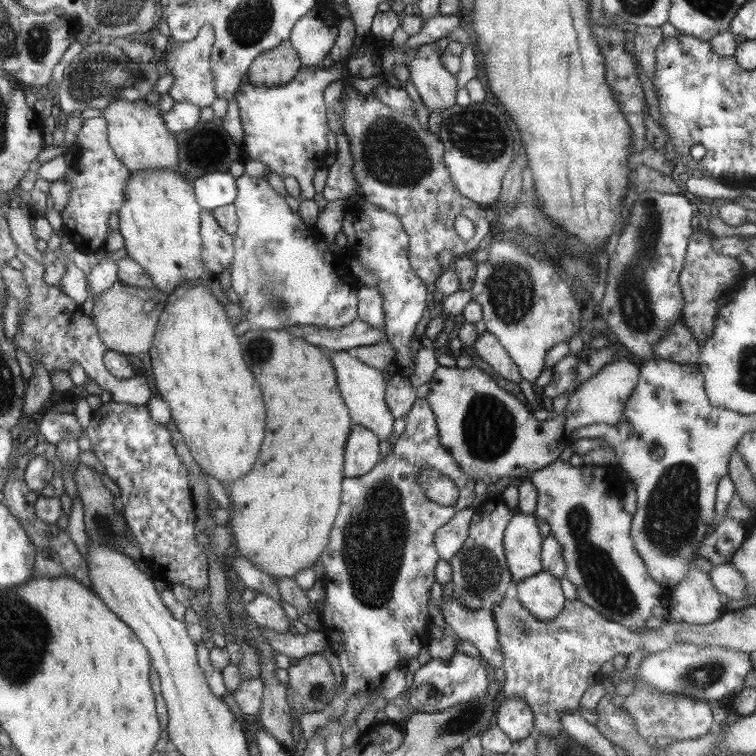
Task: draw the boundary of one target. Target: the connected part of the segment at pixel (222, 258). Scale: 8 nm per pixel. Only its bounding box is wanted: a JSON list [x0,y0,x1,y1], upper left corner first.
[203,209,234,277]

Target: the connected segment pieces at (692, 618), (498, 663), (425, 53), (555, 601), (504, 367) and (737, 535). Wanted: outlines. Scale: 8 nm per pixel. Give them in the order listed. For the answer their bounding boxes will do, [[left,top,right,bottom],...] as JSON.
[[664,566,724,625],[438,600,504,667],[407,43,457,112],[516,572,566,621],[473,332,523,383],[697,517,746,565]]

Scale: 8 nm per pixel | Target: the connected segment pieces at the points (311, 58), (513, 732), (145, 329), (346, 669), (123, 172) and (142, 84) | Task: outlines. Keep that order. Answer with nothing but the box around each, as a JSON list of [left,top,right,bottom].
[[290,8,338,67],[496,697,534,742],[90,280,167,358],[297,398,476,740],[60,117,131,254],[55,40,161,116]]

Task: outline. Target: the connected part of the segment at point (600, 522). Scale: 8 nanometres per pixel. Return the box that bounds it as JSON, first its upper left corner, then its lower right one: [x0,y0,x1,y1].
[529,461,662,632]

